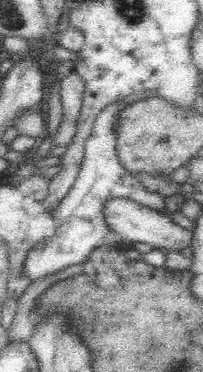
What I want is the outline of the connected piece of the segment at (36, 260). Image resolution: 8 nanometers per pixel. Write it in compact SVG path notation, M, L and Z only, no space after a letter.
M119 98L115 103L105 106L95 117L91 132L84 140L84 157L77 178L65 198L52 212L55 230L51 235L40 240L27 256L25 269L31 277L31 282L60 271L75 262L87 260L87 256L97 248L109 248L113 244L118 244L121 238L109 227L103 213L103 208L109 200L127 198L156 211L162 212L165 209L165 196L159 192L149 192L141 181L125 170L119 162L119 155L117 155L119 120L123 108L127 106L127 98Z

